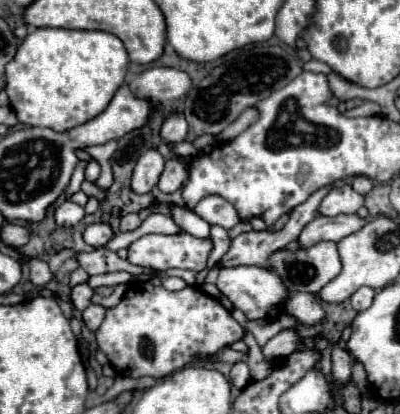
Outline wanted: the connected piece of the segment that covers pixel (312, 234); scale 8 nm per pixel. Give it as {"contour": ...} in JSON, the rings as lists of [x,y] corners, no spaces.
{"contour":[[[357,213],[351,215],[337,215],[337,217],[323,217],[317,215],[299,235],[301,247],[315,245],[319,241],[341,241],[343,237],[359,231],[365,225],[367,219],[359,217]]]}

